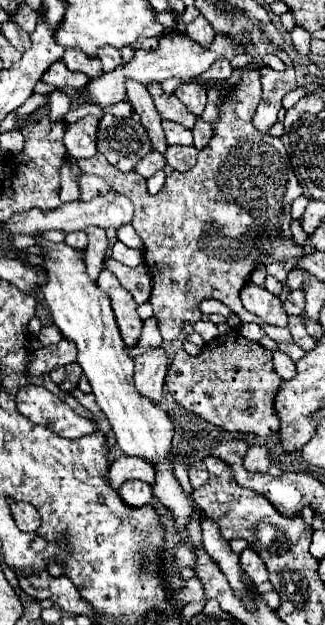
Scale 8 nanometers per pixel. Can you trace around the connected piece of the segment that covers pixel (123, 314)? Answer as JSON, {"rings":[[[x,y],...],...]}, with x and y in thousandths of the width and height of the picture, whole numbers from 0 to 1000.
{"rings":[[[317,426],[305,445],[298,445],[305,461],[317,461],[335,474],[342,474],[342,493],[354,499],[354,512],[372,531],[372,541],[385,544],[391,554],[415,554],[440,525],[434,509],[422,506],[422,486],[403,474],[403,467],[391,467],[366,448],[354,445],[348,435],[335,435],[329,426]]]}

